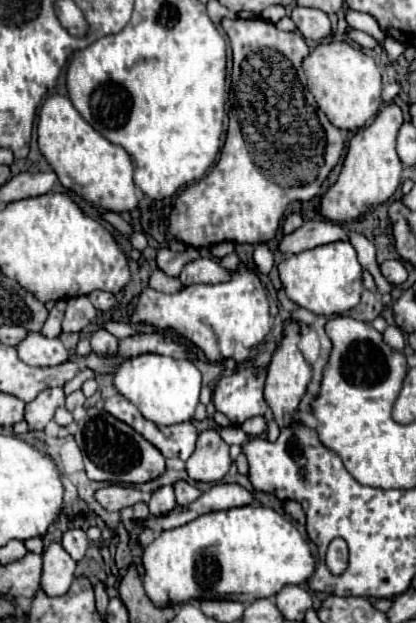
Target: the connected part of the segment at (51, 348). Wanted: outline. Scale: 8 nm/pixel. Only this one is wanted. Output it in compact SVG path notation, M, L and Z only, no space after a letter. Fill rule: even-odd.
M28 332L16 346L18 358L30 366L56 366L68 360L68 350L58 338L46 338L42 332Z

